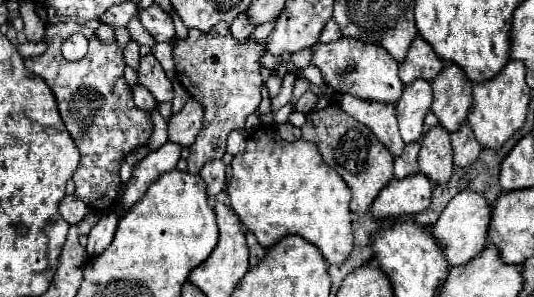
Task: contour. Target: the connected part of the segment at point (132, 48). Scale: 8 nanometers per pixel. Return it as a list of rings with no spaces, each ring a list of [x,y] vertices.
[[[129,42],[125,46],[125,50],[123,50],[123,58],[125,58],[127,66],[137,70],[137,64],[139,64],[139,44],[137,42]]]

